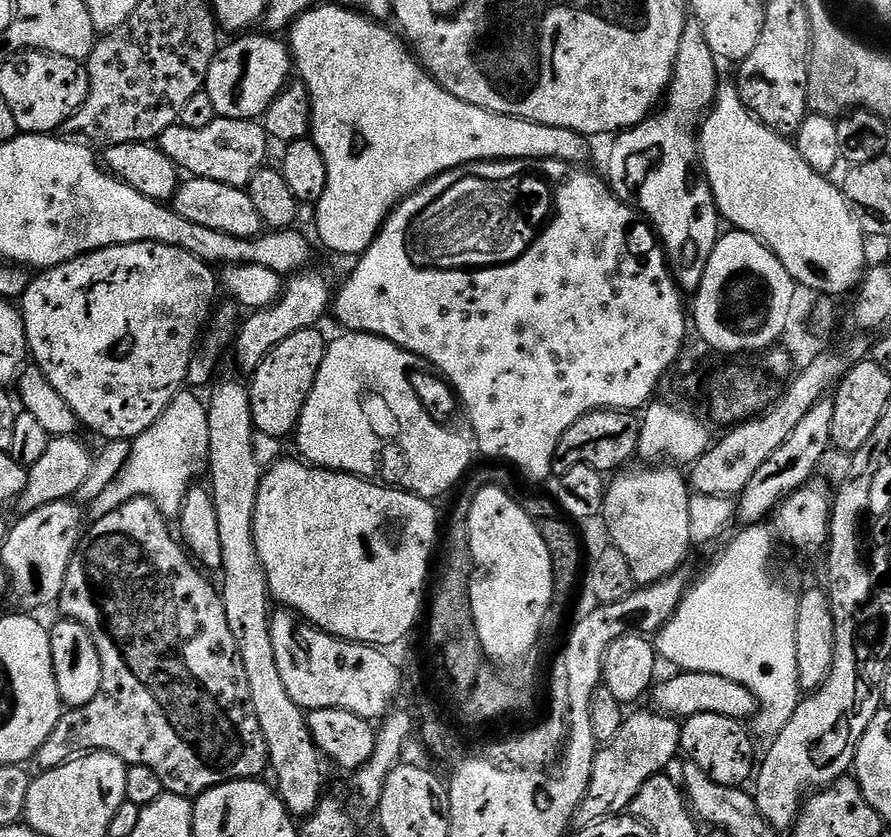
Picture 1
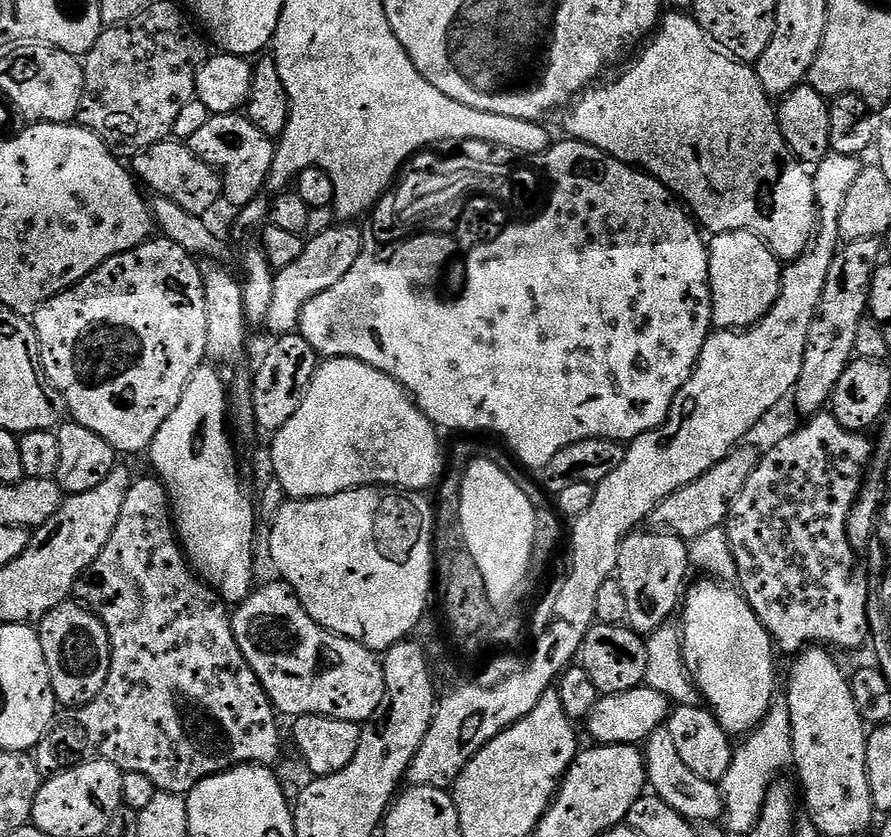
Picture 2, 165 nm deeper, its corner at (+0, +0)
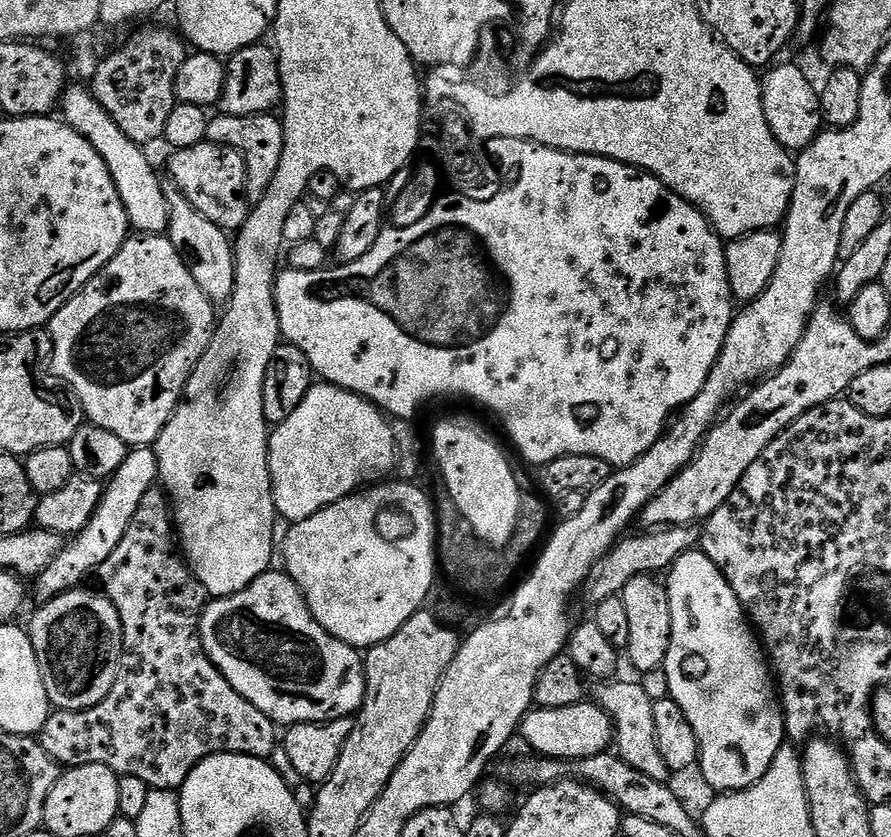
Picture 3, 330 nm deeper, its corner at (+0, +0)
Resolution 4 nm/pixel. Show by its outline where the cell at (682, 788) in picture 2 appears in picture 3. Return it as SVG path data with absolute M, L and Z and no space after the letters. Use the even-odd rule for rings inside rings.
M613 679L605 683L594 696L595 703L608 709L614 729L614 748L620 759L625 760L634 770L642 770L650 778L664 782L670 776L670 770L658 750L658 742L654 734L654 706L652 699L646 694L643 683L632 680Z

